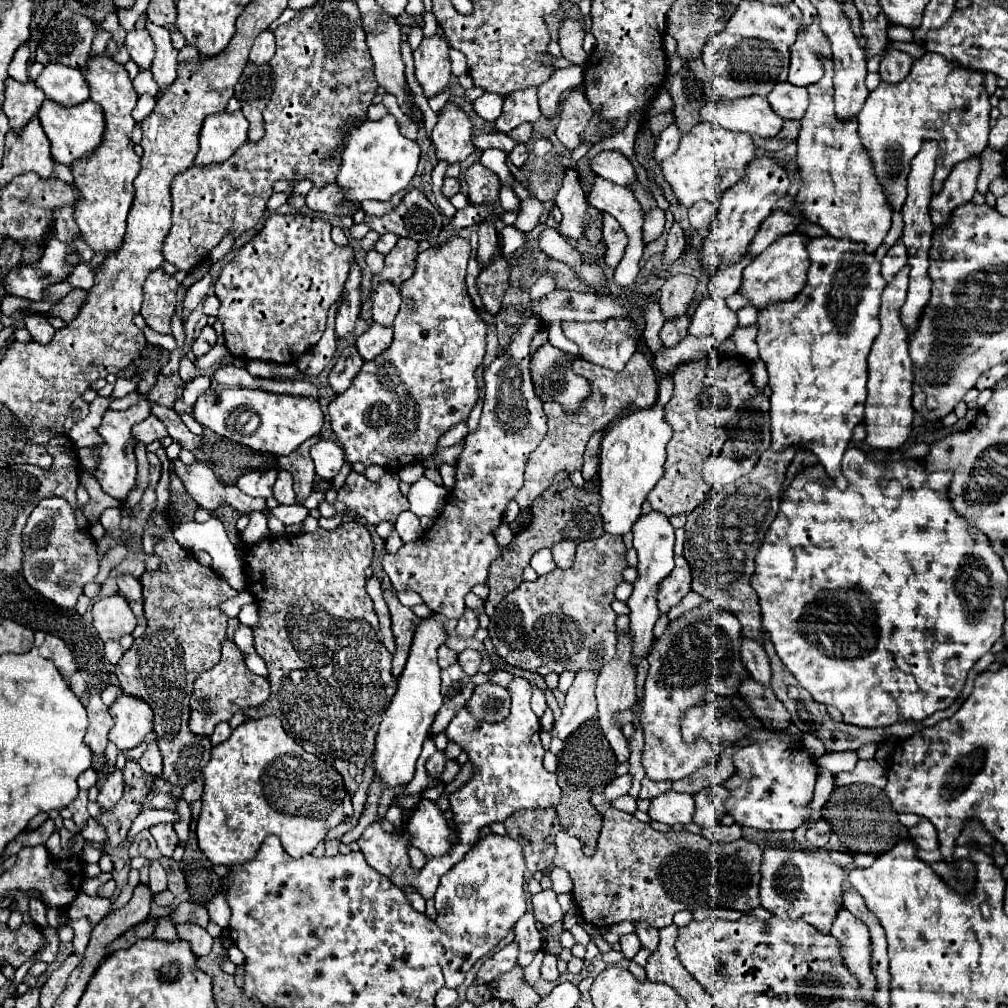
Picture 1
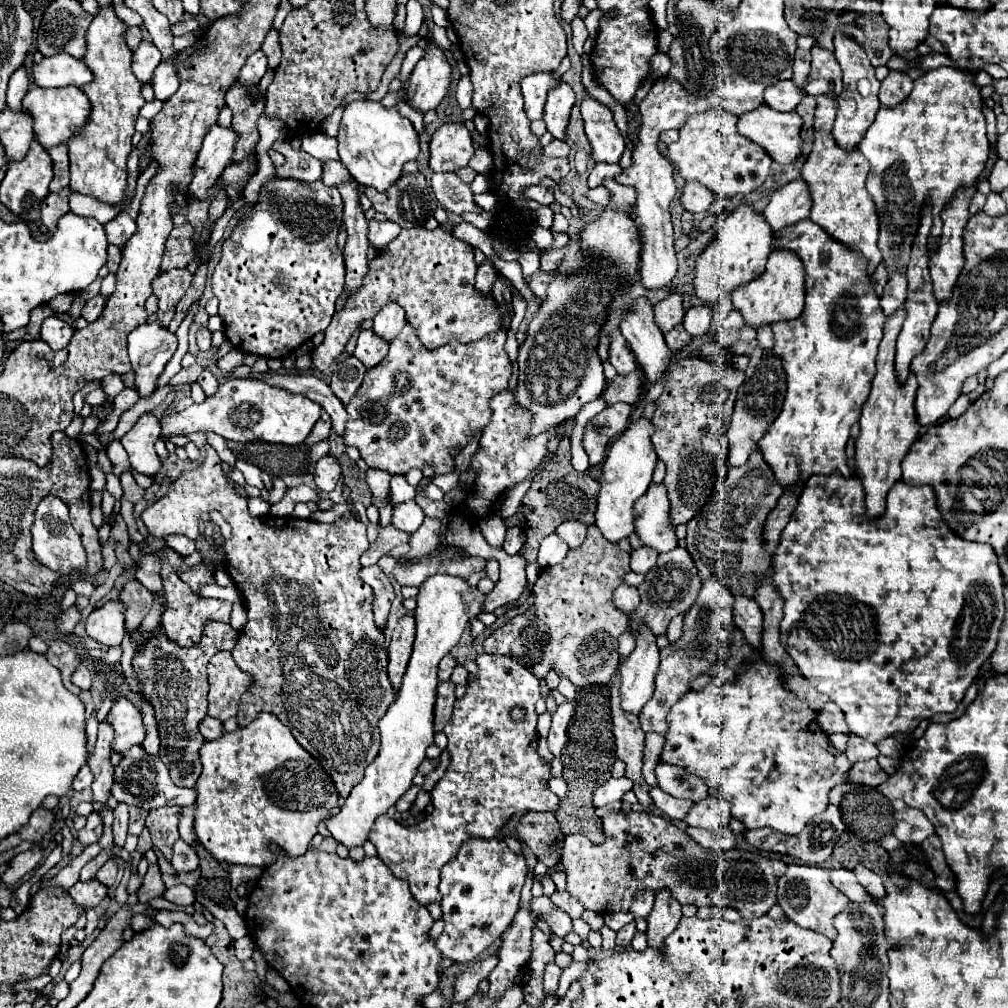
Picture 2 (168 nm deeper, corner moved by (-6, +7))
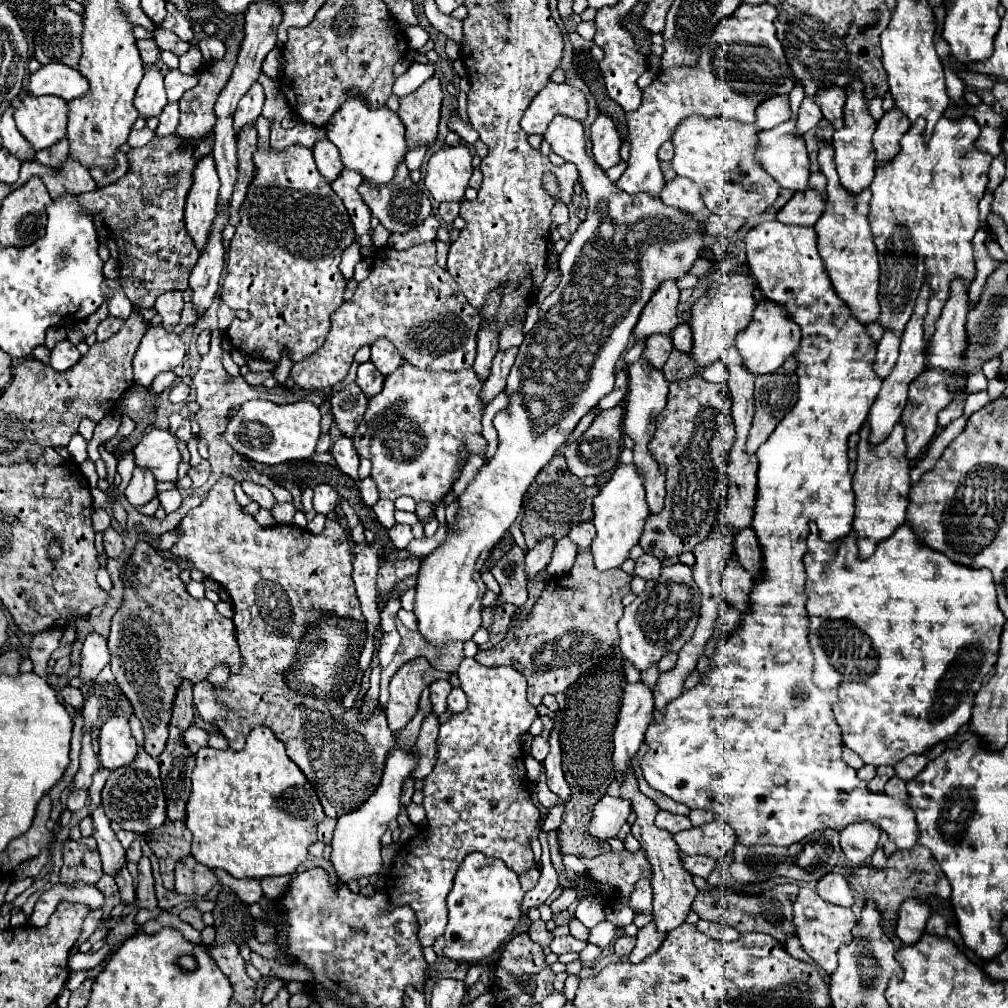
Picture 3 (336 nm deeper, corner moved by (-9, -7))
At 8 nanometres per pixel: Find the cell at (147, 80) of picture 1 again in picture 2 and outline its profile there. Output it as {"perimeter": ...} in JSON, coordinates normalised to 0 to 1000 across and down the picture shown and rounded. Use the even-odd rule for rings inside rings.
{"perimeter":[[[170,56],[168,60],[160,60],[160,63],[154,69],[152,89],[154,89],[156,99],[170,97],[174,93],[174,89],[178,87],[178,73],[174,67],[174,58],[176,56]]]}

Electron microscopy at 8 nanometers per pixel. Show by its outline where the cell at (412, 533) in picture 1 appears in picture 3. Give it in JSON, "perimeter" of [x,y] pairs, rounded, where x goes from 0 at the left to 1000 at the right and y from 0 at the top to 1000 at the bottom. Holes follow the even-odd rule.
{"perimeter":[[[391,520],[389,524],[387,524],[387,536],[391,538],[391,542],[393,544],[403,544],[405,542],[405,538],[409,538],[409,524],[405,522],[405,520]]]}

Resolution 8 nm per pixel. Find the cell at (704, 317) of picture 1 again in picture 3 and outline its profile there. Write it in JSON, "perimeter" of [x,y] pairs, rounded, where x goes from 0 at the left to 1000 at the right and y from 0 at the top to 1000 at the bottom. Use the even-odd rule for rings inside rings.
{"perimeter":[[[673,321],[667,327],[667,339],[669,339],[669,345],[677,349],[685,349],[687,347],[687,325],[683,321]]]}

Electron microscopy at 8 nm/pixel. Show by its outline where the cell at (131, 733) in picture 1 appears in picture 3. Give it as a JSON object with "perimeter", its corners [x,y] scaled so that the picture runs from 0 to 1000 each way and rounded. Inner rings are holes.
{"perimeter":[[[109,712],[99,722],[99,756],[107,764],[121,762],[129,758],[137,748],[137,738],[129,728],[125,712]]]}

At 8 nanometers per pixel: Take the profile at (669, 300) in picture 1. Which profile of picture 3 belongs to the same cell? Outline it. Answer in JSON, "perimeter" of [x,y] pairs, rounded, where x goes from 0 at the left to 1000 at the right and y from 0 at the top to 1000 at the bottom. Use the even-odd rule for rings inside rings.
{"perimeter":[[[651,331],[651,333],[645,333],[641,337],[641,347],[639,347],[637,355],[643,357],[647,363],[657,365],[659,359],[663,357],[667,345],[669,345],[669,341],[667,341],[665,331]]]}

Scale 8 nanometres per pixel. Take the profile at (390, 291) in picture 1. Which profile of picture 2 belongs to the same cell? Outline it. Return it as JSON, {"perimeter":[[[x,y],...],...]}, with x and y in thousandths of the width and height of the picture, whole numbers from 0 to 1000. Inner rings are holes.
{"perimeter":[[[384,302],[372,315],[370,315],[370,329],[380,335],[382,339],[388,339],[398,325],[402,323],[402,310],[394,302]]]}

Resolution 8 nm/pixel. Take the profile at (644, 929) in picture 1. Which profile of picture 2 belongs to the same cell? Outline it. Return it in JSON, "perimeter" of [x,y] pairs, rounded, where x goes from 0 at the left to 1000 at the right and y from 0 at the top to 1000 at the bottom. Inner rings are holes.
{"perimeter":[[[634,883],[624,899],[624,905],[630,911],[642,911],[644,903],[648,901],[648,893],[650,893],[650,885],[648,883]]]}

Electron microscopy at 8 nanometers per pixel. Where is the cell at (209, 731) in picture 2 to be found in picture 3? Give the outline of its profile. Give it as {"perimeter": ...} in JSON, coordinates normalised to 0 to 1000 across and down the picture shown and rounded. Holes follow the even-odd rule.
{"perimeter":[[[188,720],[185,726],[183,726],[183,736],[185,740],[188,742],[188,746],[196,746],[198,742],[206,740],[206,734],[208,734],[208,728],[196,720]]]}

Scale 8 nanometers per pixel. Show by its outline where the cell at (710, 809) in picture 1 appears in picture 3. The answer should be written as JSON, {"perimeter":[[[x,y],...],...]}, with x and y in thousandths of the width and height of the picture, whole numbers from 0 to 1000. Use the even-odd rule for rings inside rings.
{"perimeter":[[[706,813],[698,819],[671,825],[669,833],[673,841],[683,849],[700,847],[706,849],[708,853],[716,853],[716,849],[730,837],[730,827],[722,817]]]}

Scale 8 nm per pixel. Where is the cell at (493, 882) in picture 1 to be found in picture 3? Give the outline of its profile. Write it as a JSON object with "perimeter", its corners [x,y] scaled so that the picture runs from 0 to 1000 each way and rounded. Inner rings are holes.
{"perimeter":[[[468,845],[456,857],[450,881],[444,887],[444,919],[440,925],[442,954],[464,954],[472,956],[486,950],[496,937],[508,929],[518,903],[520,885],[516,881],[514,869],[492,851],[484,851],[476,845]]]}

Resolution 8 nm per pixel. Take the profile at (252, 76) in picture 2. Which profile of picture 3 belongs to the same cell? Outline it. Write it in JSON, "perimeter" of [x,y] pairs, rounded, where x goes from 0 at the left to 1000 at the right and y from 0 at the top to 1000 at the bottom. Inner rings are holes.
{"perimeter":[[[258,81],[250,83],[250,87],[238,97],[238,103],[236,103],[236,109],[232,113],[232,129],[238,131],[238,127],[242,123],[248,123],[252,121],[258,111],[260,111],[260,103],[262,103],[262,89],[258,85]]]}

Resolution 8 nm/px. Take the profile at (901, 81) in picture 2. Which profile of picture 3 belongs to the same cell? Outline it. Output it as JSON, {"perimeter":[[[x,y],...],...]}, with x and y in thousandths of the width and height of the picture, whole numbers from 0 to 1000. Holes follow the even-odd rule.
{"perimeter":[[[891,107],[877,111],[877,115],[871,121],[871,127],[865,135],[871,163],[877,163],[887,157],[887,153],[893,147],[891,141],[893,141],[895,133],[901,131],[901,127],[903,127],[903,119],[901,119],[901,115],[897,115],[897,111],[893,111]]]}

